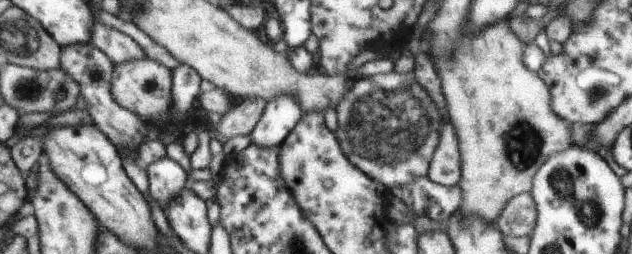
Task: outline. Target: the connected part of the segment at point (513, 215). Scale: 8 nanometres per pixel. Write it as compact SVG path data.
M521 193L508 210L504 210L504 218L495 222L495 226L504 234L504 237L531 237L537 222L537 211L530 193Z

